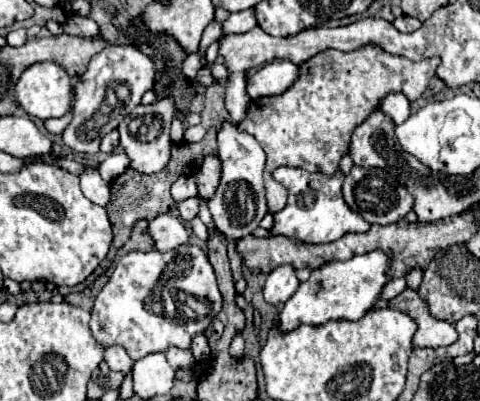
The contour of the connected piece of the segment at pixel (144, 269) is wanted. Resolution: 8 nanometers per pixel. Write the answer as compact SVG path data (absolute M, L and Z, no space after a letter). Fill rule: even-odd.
M183 244L169 252L149 250L149 252L129 252L115 266L109 282L103 286L95 298L91 310L91 332L101 346L123 346L131 360L139 360L151 352L165 352L169 346L189 348L191 336L205 332L213 318L223 310L223 298L217 288L217 278L207 254L199 246Z

